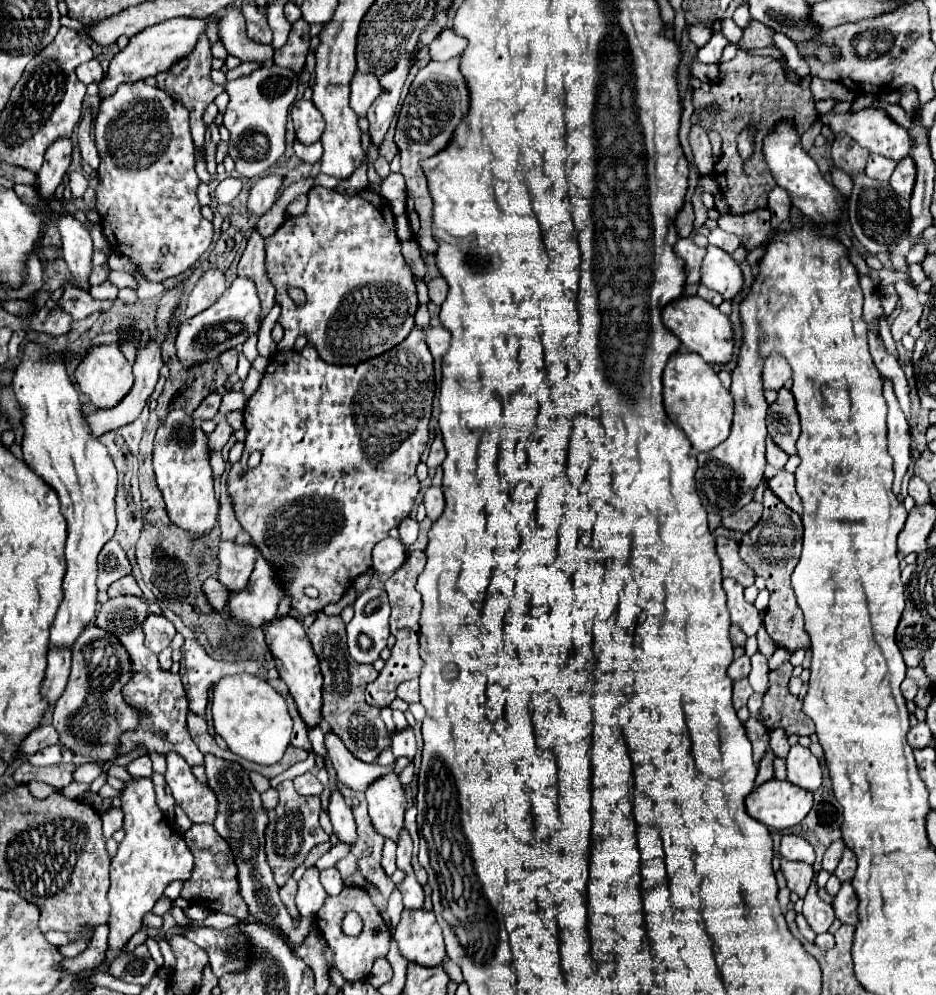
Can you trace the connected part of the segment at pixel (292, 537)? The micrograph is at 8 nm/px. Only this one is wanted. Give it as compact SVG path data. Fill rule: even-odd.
M413 328L411 334L391 350L369 358L365 362L359 362L355 366L339 366L339 364L325 364L321 356L317 354L317 348L309 342L303 350L277 350L273 356L269 356L269 366L263 374L263 380L257 388L257 392L247 400L245 406L245 428L247 428L247 440L245 440L245 452L239 462L235 462L229 470L229 494L233 498L235 514L241 526L251 534L255 546L263 552L265 558L271 560L277 568L283 570L285 580L285 592L293 596L291 606L295 606L299 612L319 612L325 604L337 602L347 588L353 586L353 580L361 574L365 574L371 568L371 550L377 542L389 536L391 528L397 528L401 520L405 520L415 504L417 492L419 492L419 480L415 476L415 468L421 460L421 454L425 450L425 444L429 440L429 420L431 420L431 404L435 396L435 370L433 370L433 356L429 352L429 346L425 344L425 328ZM261 452L261 464L257 468L249 468L247 460L249 454ZM307 588L315 588L317 596L311 598L307 594Z

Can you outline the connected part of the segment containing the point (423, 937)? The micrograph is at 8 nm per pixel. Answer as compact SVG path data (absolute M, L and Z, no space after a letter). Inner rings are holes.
M403 910L393 938L401 956L413 964L439 966L445 958L443 934L431 912Z

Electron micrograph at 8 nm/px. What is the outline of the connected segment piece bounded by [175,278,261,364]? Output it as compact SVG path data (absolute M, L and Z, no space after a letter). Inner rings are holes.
M235 278L233 284L223 292L219 302L215 302L205 312L179 326L177 334L177 356L183 364L197 364L217 358L221 352L243 344L249 336L255 336L261 326L261 300L257 296L255 282L249 278Z

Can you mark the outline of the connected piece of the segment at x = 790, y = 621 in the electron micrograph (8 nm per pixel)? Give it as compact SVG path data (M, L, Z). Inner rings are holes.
M765 486L763 506L765 506L765 510L763 510L761 520L755 524L755 528L751 528L741 538L739 556L745 564L749 564L753 568L753 572L757 576L765 578L767 590L771 592L769 608L765 612L765 628L767 628L767 634L773 638L773 642L791 652L795 648L809 648L811 640L803 626L803 610L799 608L795 592L791 588L791 574L799 562L801 540L803 540L801 516L797 512L793 512L789 506L785 506L781 502L781 498L771 492L769 486Z

